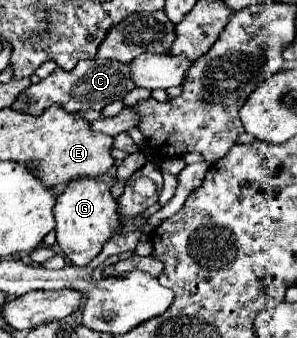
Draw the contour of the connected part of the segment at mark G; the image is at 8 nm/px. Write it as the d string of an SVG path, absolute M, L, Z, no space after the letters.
M78 178L78 180L72 180L64 188L64 192L58 194L56 204L54 204L54 214L56 214L56 228L54 230L56 230L56 240L58 240L60 250L70 258L72 264L86 266L94 256L100 254L104 242L120 228L116 208L118 208L118 202L112 198L110 188L100 178Z

